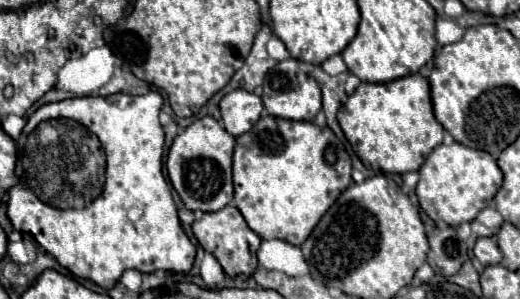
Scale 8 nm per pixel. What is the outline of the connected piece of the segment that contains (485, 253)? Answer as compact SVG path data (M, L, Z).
M493 236L491 238L479 238L477 244L475 244L473 254L477 256L477 260L483 266L491 266L491 264L499 264L501 262L501 252L499 252L497 240Z

